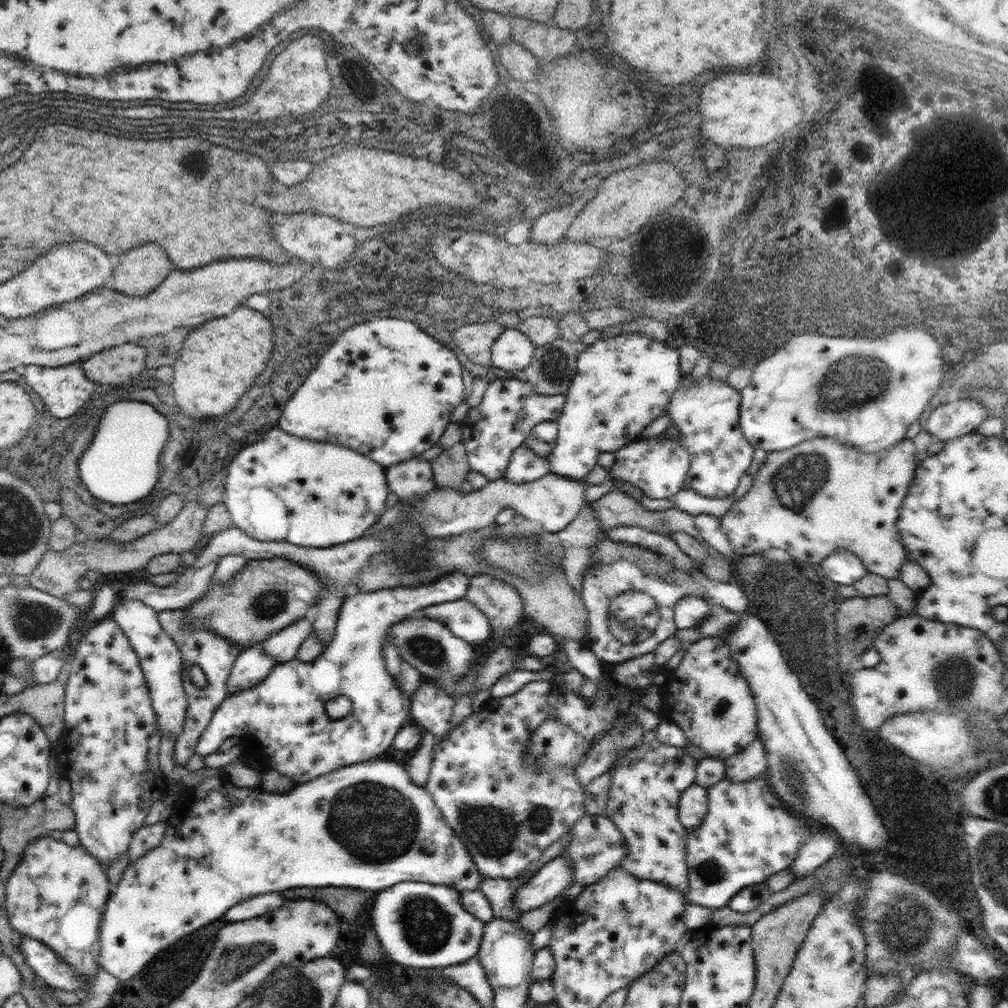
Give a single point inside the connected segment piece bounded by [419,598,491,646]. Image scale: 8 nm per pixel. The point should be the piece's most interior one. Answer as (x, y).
(462, 617)

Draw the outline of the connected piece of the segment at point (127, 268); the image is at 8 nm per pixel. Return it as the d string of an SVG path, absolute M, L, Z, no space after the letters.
M143 244L121 256L109 286L125 296L143 298L155 292L161 278L165 278L169 270L171 262L161 248L157 244Z

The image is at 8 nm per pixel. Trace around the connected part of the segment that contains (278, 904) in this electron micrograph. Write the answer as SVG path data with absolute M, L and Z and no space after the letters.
M269 892L269 894L263 894L263 896L253 896L245 902L239 902L235 904L227 914L225 918L227 920L253 920L253 918L259 918L259 916L265 916L267 912L273 912L273 910L279 910L283 908L283 896L277 894L277 892Z

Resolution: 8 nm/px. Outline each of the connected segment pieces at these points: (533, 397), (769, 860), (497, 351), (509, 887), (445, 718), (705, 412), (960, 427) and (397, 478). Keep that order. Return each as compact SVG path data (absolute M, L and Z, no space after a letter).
M491 380L475 416L467 422L471 426L471 438L463 440L469 468L481 472L489 482L501 480L509 466L511 454L523 446L523 440L533 432L537 424L555 422L565 406L565 396L539 396L531 390L529 382L519 380Z
M767 772L743 782L733 782L725 774L717 784L707 788L707 798L709 798L709 808L703 822L699 824L699 828L687 830L687 858L685 858L689 870L687 900L689 904L699 904L705 906L707 910L717 910L725 908L729 900L743 888L753 884L763 884L767 876L787 870L795 860L799 846L807 838L807 832L797 824L793 816L789 816L787 806L769 784Z
M517 328L503 330L491 346L491 368L525 370L535 354L535 344Z
M481 876L479 880L479 892L483 892L483 896L489 900L491 908L493 908L493 916L495 918L503 918L503 920L519 920L519 912L513 910L513 894L515 890L523 884L525 880L515 878L489 878L489 876Z
M423 680L411 700L411 722L421 730L431 732L435 742L443 742L453 730L453 706L455 698L447 696L435 684Z
M683 376L667 410L671 424L679 428L681 444L691 456L683 488L691 488L707 498L729 498L737 490L741 478L747 476L755 452L739 428L739 392L729 388L727 382L711 380L709 376L701 382Z
M957 400L951 404L945 402L931 410L923 428L933 438L947 444L949 440L971 434L987 416L991 416L987 408L979 406L973 400Z
M417 456L405 462L393 464L385 468L385 484L389 488L389 494L393 492L397 498L405 498L413 494L427 494L435 488L431 462Z

